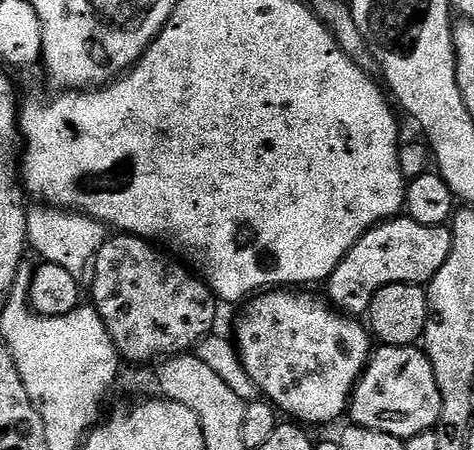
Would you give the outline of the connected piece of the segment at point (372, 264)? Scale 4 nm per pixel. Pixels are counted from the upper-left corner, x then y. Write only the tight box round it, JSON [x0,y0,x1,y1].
[327,216,453,316]

